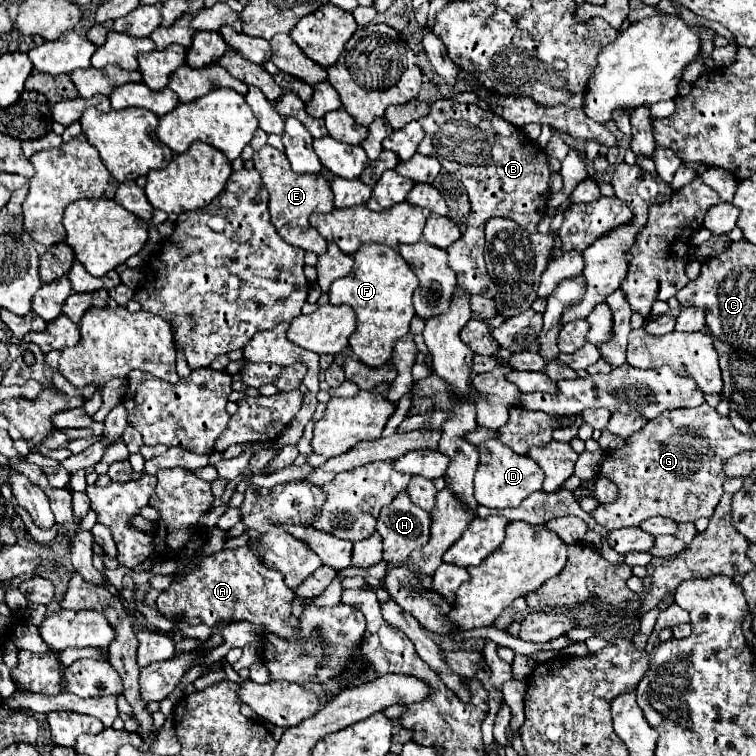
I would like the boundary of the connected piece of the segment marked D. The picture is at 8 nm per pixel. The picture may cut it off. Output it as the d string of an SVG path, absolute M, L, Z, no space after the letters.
M497 439L481 441L479 455L481 455L481 461L475 475L475 497L479 505L495 507L495 509L517 507L525 497L529 497L535 491L541 491L541 485L543 485L541 467L533 463L533 459L529 459L527 455L517 455Z

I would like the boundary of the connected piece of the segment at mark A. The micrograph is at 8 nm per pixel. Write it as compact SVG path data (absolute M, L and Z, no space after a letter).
M247 547L219 551L213 557L201 561L199 567L191 569L187 575L179 577L169 589L157 597L159 611L175 623L175 613L183 613L183 621L189 625L209 625L215 627L221 619L235 617L239 621L253 621L265 625L283 639L297 639L299 623L291 615L291 601L295 599L293 589L283 583L281 573L267 569L261 561L249 553Z

